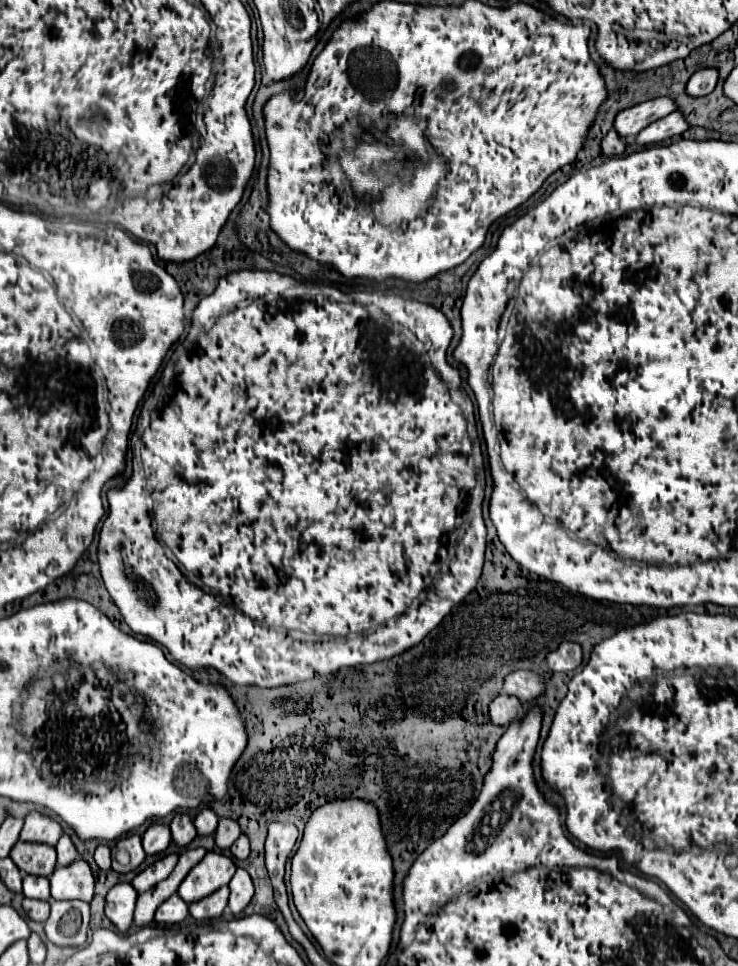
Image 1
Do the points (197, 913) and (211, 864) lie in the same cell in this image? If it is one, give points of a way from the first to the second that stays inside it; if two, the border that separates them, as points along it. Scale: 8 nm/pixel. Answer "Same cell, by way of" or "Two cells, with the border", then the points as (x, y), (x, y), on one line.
Two cells, with the border (188, 905), (191, 902), (201, 900), (201, 898), (206, 898), (209, 894), (213, 894), (221, 886), (228, 885)

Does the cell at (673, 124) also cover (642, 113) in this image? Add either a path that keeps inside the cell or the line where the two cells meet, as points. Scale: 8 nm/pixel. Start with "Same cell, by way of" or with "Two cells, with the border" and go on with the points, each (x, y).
Two cells, with the border (635, 137), (647, 126), (653, 124), (653, 122), (676, 111)

